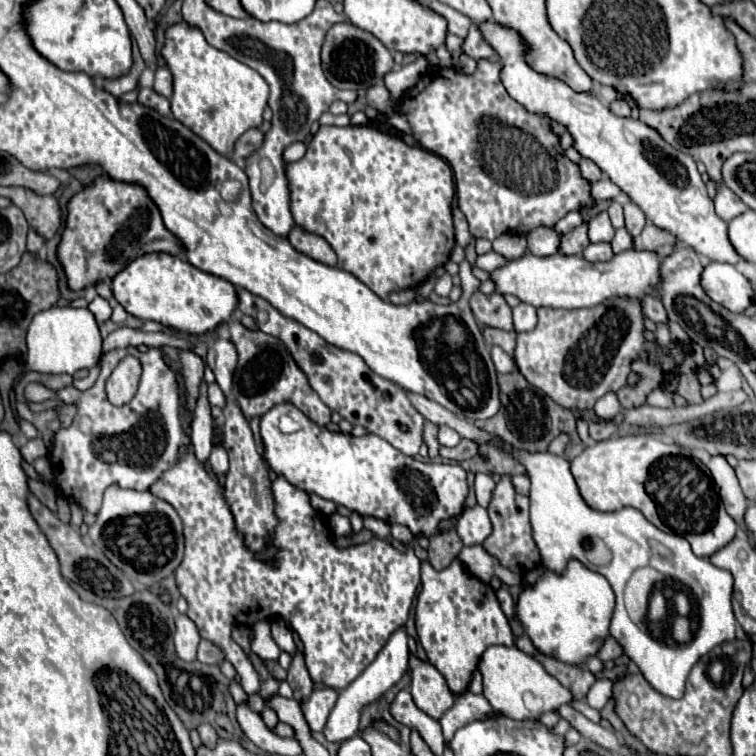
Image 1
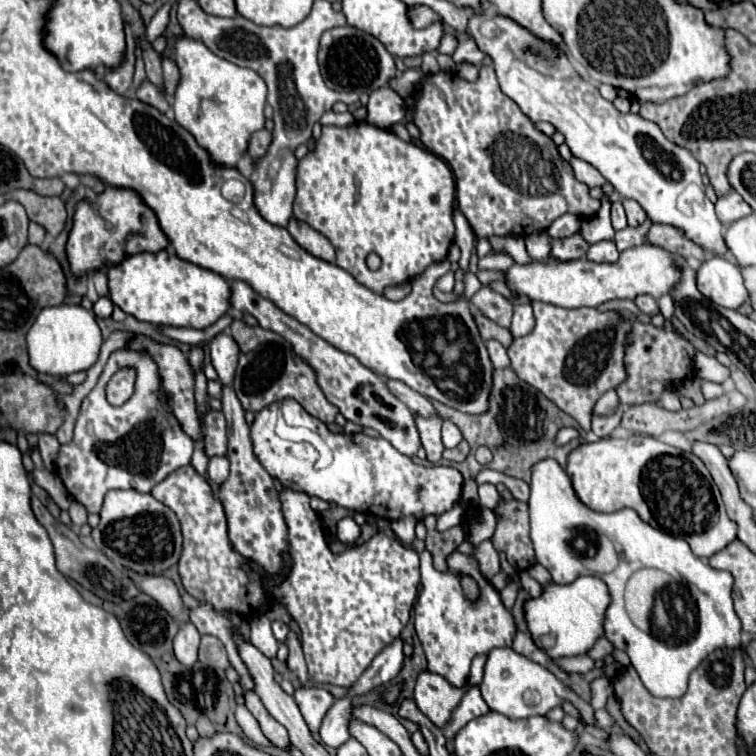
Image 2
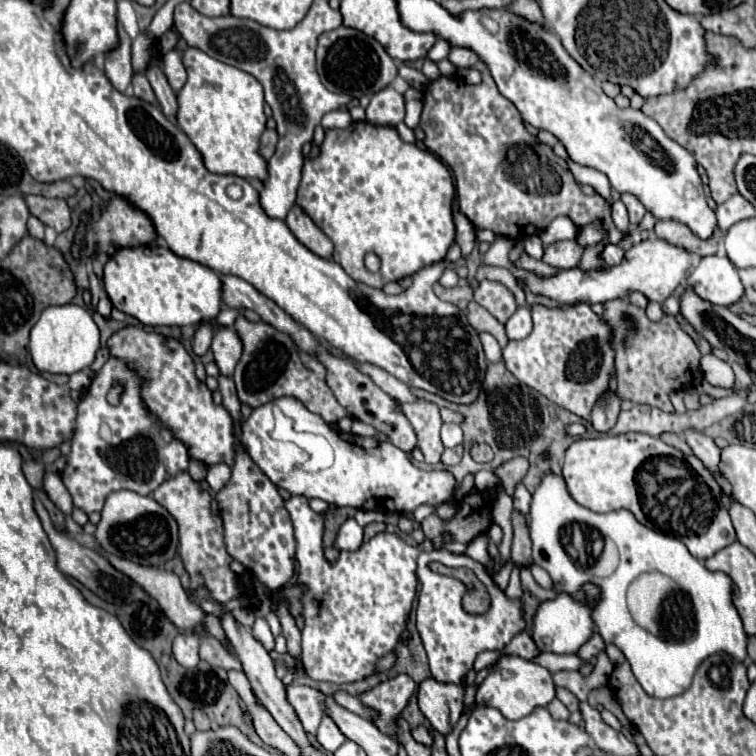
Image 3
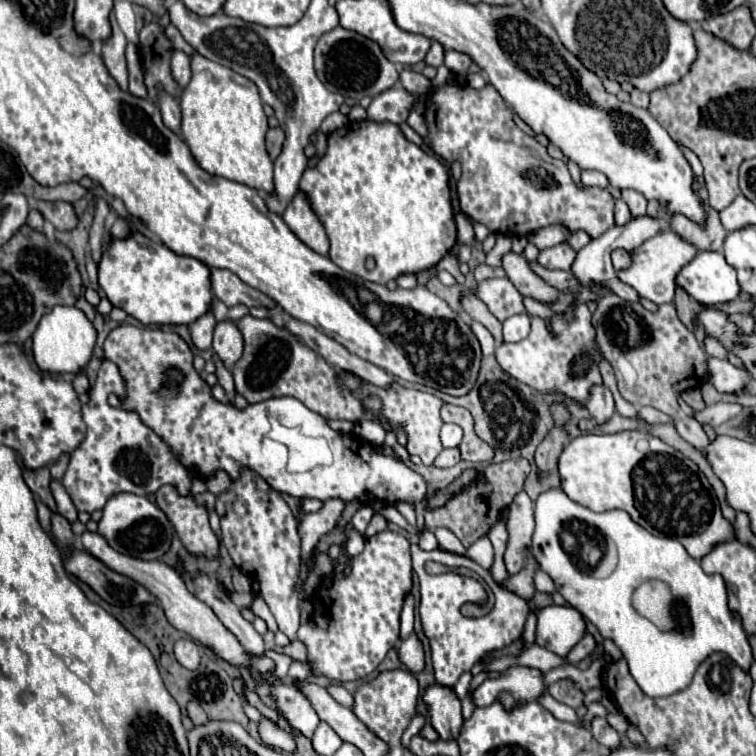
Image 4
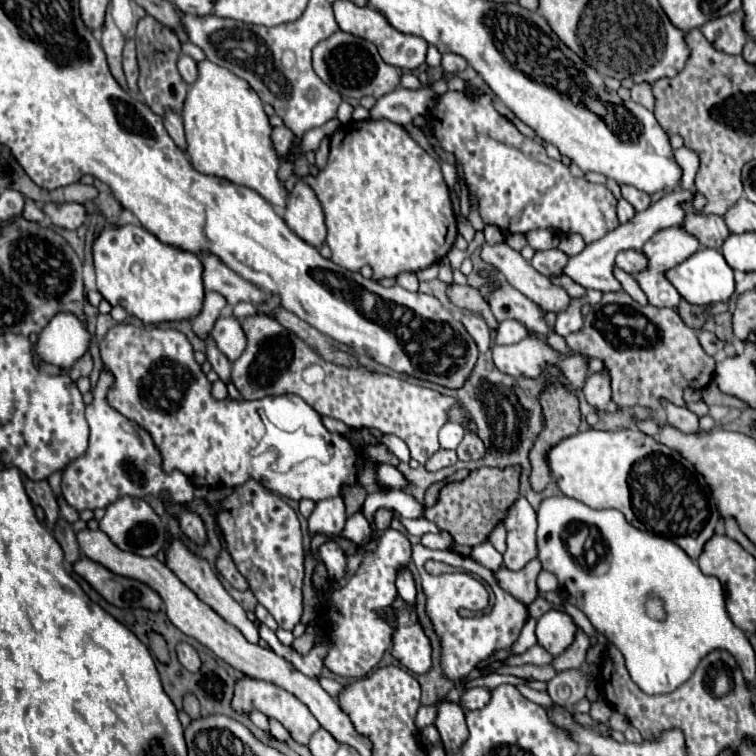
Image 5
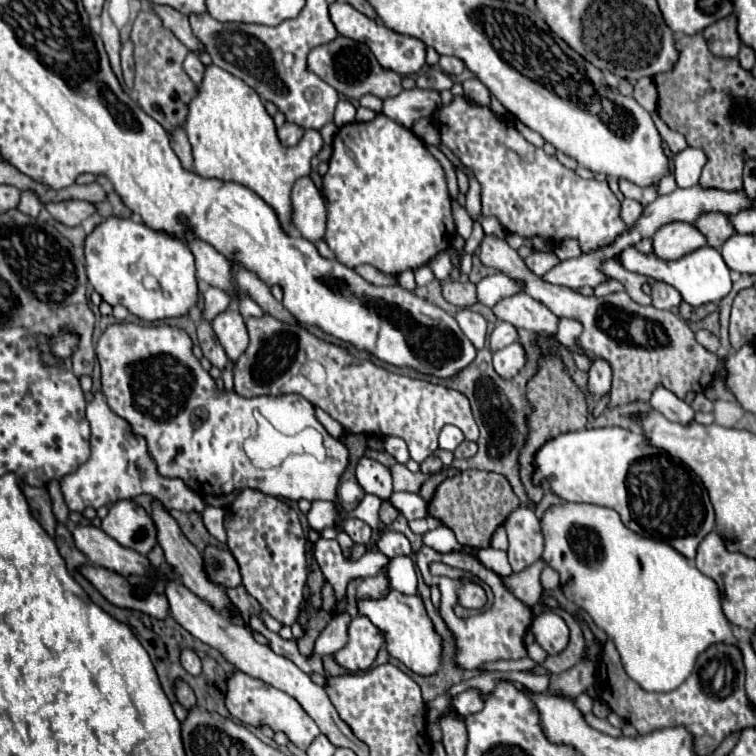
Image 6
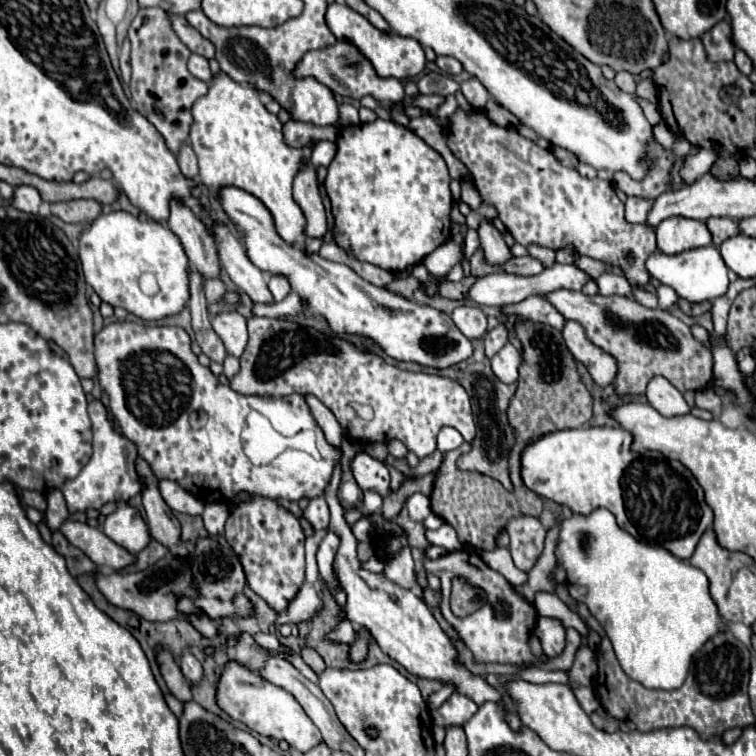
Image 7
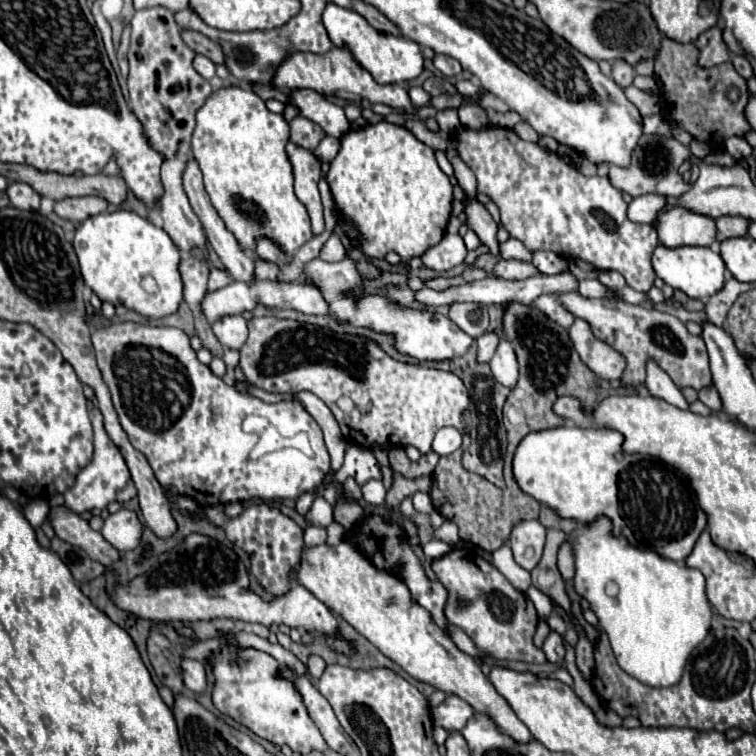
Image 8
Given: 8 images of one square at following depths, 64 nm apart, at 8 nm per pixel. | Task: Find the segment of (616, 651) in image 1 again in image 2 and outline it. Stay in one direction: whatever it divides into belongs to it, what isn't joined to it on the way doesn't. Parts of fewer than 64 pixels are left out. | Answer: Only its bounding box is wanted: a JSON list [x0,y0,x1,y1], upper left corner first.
[588,638,614,662]

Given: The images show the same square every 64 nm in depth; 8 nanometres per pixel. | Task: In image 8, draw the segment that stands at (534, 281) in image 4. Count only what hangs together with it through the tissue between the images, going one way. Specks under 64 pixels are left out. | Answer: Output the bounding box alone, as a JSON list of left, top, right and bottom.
[466,202,712,390]

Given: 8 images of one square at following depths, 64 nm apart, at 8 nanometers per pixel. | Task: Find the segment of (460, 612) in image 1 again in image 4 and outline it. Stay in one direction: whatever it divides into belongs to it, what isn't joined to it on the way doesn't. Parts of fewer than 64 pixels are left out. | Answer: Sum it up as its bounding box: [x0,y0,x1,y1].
[412,546,528,686]

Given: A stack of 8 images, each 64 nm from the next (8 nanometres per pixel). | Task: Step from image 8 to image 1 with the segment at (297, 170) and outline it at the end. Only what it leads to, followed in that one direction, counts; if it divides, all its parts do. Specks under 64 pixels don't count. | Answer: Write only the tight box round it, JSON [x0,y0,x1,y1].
[288,226,336,266]

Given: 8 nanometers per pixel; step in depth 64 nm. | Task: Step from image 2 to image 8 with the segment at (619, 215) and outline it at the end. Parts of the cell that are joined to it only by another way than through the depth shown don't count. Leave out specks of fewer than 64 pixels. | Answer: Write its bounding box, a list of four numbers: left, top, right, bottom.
[628,194,662,224]

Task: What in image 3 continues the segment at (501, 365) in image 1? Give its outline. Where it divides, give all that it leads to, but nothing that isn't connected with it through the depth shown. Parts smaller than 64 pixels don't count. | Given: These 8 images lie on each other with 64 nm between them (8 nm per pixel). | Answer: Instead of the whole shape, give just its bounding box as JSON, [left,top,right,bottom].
[480,334,502,362]

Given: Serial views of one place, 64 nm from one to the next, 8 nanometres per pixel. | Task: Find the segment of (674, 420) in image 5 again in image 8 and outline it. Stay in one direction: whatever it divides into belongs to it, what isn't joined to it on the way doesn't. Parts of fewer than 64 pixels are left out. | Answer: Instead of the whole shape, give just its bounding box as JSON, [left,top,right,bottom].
[646,362,688,410]

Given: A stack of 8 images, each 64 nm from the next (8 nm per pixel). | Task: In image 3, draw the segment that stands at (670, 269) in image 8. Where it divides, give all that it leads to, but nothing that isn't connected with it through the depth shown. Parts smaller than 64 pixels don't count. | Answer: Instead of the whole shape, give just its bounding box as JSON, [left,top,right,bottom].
[600,244,744,306]

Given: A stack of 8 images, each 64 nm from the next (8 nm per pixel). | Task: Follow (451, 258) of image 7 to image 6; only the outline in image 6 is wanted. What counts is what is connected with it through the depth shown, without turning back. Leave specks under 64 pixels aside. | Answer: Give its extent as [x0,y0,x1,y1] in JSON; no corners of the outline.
[430,250,452,280]

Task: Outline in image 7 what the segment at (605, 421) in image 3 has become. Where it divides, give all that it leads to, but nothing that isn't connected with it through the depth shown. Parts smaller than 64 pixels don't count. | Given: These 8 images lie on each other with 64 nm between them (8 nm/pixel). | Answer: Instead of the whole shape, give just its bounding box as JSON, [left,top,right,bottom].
[562,322,616,388]

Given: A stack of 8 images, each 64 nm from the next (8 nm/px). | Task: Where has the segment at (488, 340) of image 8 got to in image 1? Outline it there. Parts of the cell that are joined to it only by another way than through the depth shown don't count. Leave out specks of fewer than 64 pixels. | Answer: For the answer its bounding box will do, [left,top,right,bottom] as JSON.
[512,304,536,332]

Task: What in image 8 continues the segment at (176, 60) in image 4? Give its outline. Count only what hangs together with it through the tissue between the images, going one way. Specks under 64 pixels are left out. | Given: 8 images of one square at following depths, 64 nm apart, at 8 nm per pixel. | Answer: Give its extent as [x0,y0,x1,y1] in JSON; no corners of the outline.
[192,56,214,80]

